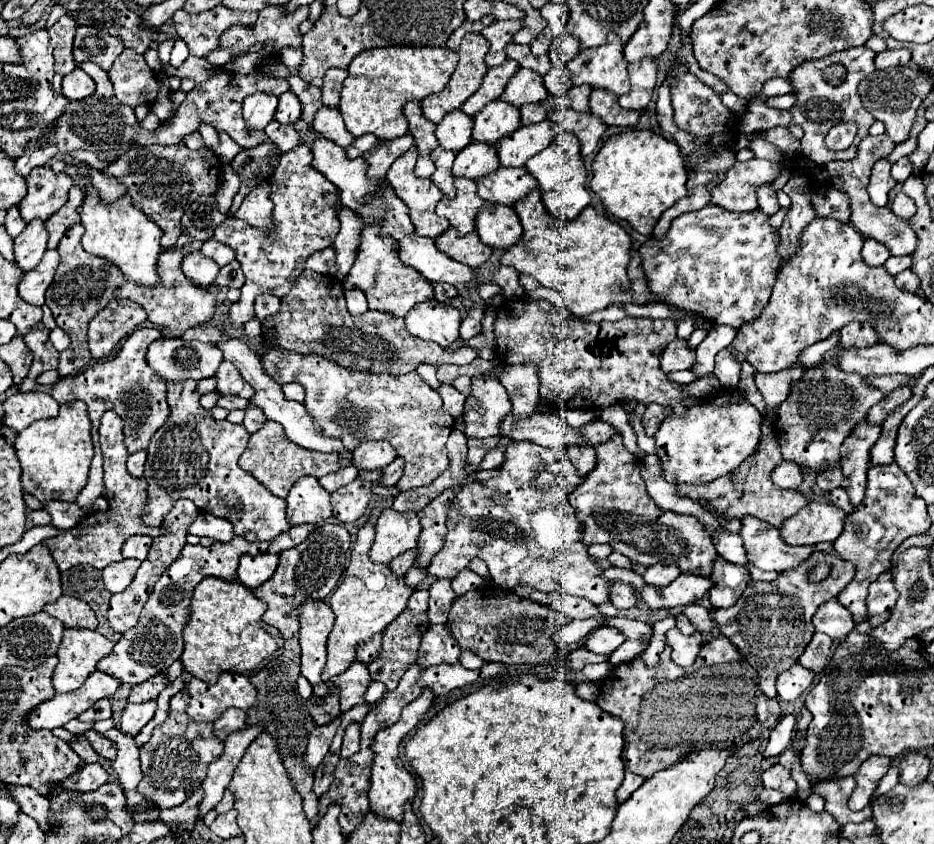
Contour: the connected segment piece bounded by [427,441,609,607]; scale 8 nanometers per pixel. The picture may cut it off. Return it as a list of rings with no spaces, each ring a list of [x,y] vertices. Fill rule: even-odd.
[[[518,441],[507,447],[505,458],[505,465],[501,467],[499,477],[493,477],[485,483],[473,481],[471,485],[465,485],[457,493],[447,513],[445,545],[431,559],[431,565],[427,567],[427,571],[435,577],[451,579],[455,577],[457,571],[465,569],[473,557],[479,557],[487,563],[496,587],[513,589],[515,585],[529,585],[543,593],[553,593],[557,589],[563,589],[571,595],[589,599],[597,607],[603,603],[609,603],[609,591],[607,591],[609,581],[603,577],[605,569],[595,559],[589,557],[587,545],[583,543],[583,525],[577,521],[575,509],[569,503],[569,493],[575,491],[575,487],[581,483],[581,477],[571,465],[571,459],[567,457],[567,449],[549,449],[530,441]],[[539,471],[559,473],[559,489],[553,489],[549,493],[533,489],[531,479]]]

